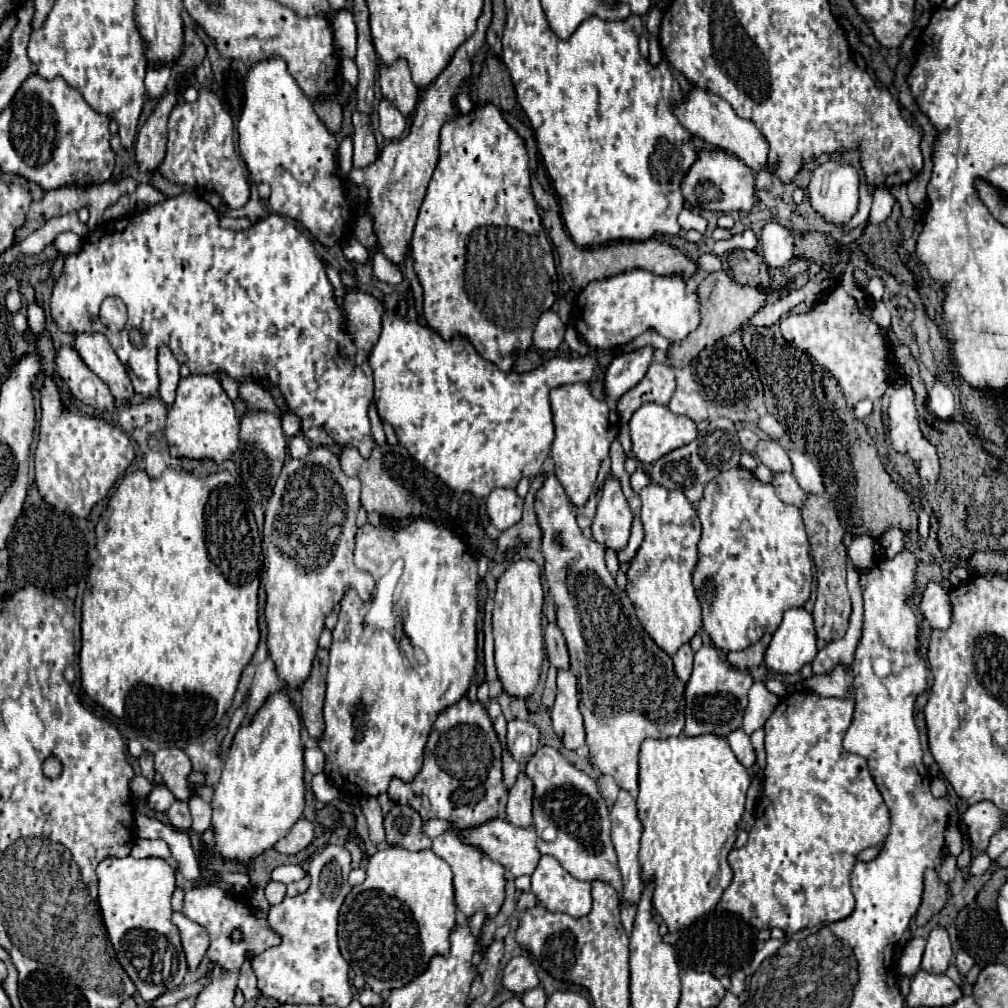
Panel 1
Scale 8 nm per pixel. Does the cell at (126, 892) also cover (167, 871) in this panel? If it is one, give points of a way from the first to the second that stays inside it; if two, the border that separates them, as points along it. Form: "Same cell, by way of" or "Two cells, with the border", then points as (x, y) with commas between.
Same cell, by way of (144, 882)

